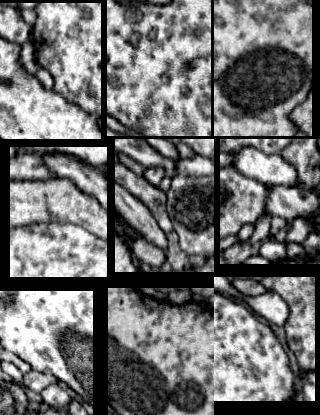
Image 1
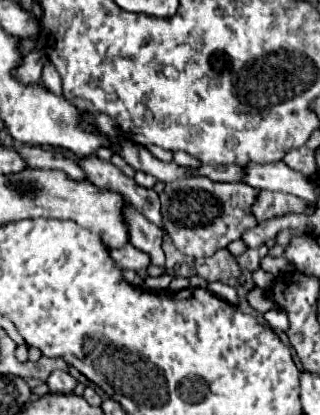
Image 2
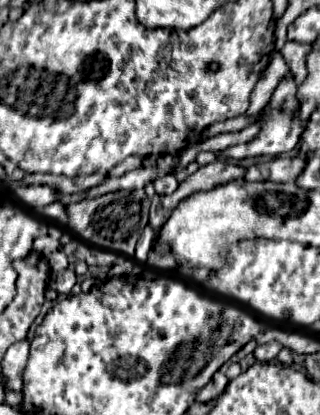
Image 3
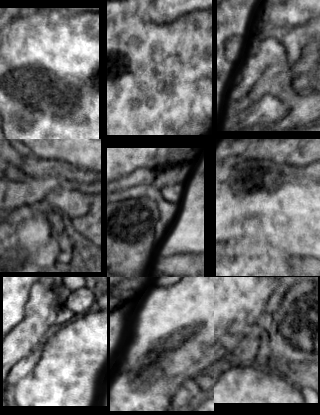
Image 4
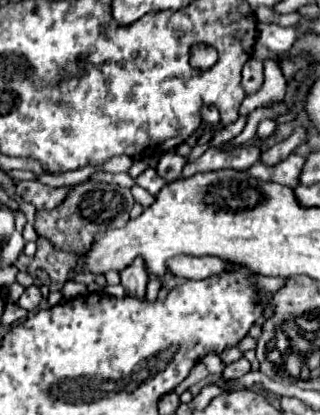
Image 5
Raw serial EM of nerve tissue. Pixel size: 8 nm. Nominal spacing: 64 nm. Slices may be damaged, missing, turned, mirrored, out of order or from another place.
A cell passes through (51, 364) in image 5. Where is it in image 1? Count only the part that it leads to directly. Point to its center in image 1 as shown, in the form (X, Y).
(189, 378)

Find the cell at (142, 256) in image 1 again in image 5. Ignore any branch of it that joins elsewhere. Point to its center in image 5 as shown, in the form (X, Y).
(187, 267)

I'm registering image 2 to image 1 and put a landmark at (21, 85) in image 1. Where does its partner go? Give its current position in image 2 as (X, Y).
(28, 82)

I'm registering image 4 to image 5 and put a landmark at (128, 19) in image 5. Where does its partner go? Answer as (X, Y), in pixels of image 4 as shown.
(157, 20)

